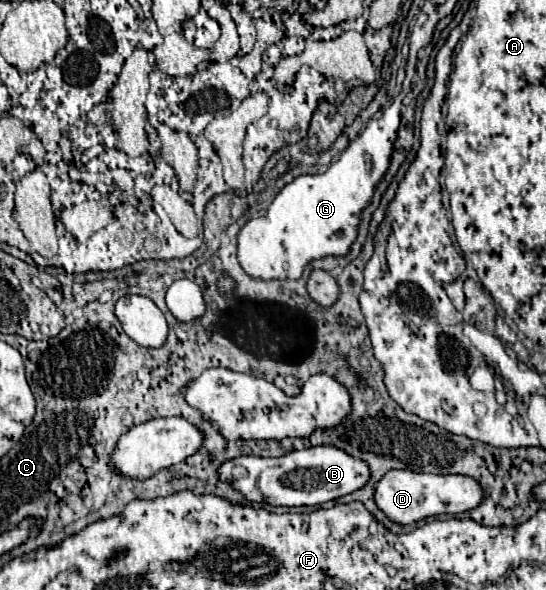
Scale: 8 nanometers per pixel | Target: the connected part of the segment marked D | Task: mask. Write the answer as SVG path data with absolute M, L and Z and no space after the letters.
M394 470L388 472L378 484L374 492L374 500L378 508L398 524L414 524L428 516L438 514L460 514L472 508L478 508L486 498L486 492L480 482L462 474L434 476L434 474L416 474L412 470Z

